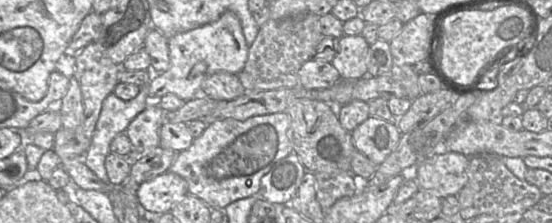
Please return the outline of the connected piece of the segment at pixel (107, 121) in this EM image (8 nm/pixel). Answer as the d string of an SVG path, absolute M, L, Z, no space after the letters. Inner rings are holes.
M148 85L140 86L139 94L131 100L122 100L113 92L102 103L91 144L84 155L84 163L105 183L109 183L105 159L110 151L112 140L125 133L131 121L150 103Z

